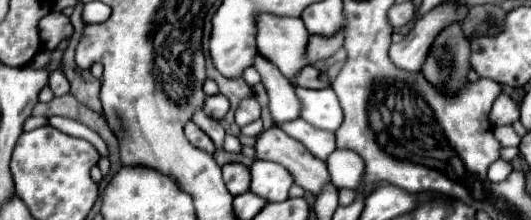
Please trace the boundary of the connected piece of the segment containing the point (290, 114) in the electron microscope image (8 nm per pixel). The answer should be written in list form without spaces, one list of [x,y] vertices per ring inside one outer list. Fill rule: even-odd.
[[[257,55],[255,69],[261,75],[261,83],[267,89],[269,95],[269,111],[275,125],[293,121],[301,113],[301,101],[295,95],[295,87],[271,65],[269,61],[263,61],[263,57]]]

